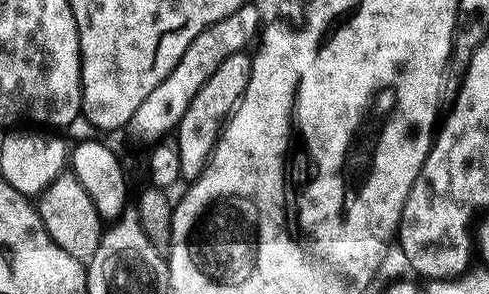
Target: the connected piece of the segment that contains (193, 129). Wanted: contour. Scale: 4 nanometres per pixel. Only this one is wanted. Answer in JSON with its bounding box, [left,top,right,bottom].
[176,51,251,182]

